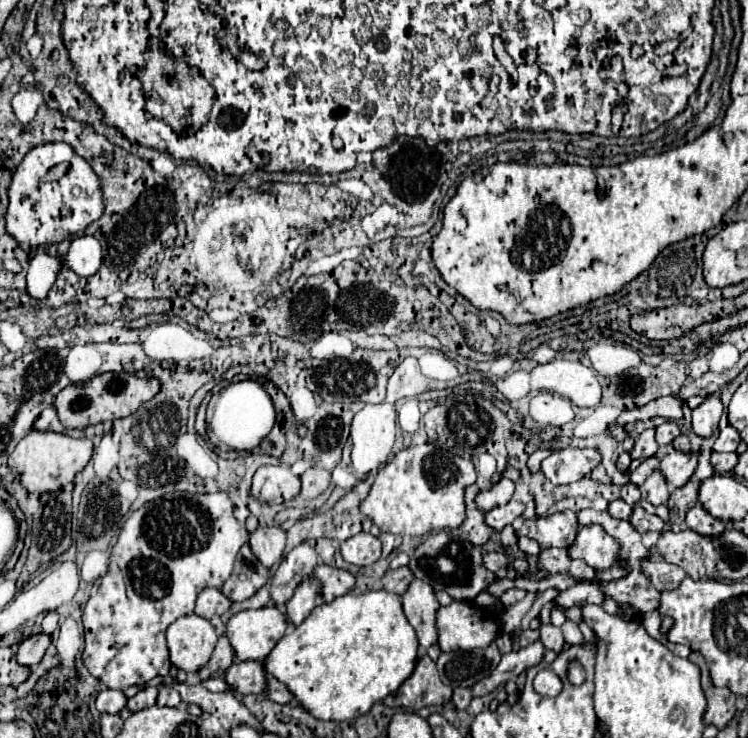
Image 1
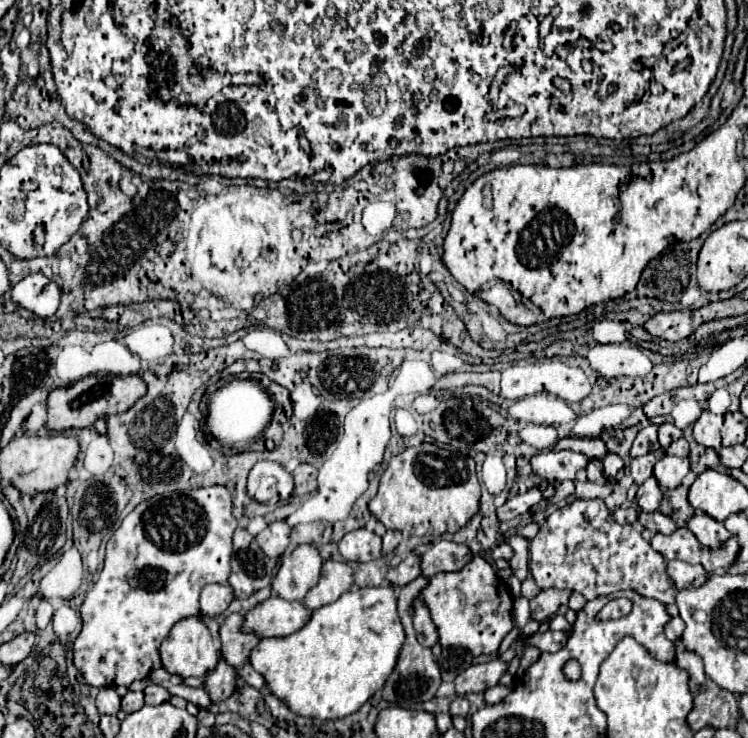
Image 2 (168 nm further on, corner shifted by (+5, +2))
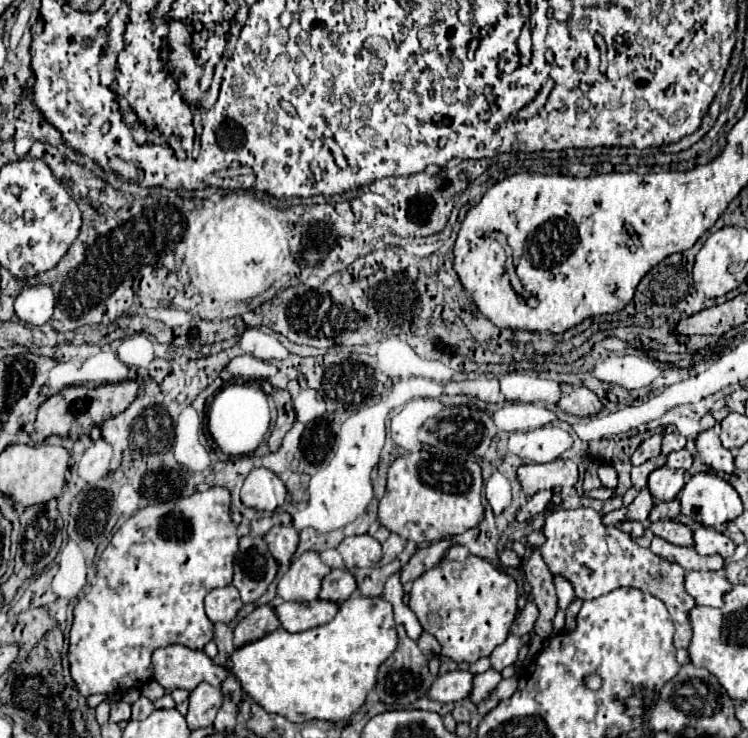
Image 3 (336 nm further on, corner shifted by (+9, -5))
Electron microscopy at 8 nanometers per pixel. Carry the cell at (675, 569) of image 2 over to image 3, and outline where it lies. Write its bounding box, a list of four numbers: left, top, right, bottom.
[686,572,732,608]

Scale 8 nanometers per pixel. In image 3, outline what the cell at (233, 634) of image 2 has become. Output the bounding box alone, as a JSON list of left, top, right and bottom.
[234,604,280,648]

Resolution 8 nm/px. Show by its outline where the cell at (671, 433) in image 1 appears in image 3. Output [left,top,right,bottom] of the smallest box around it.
[662,434,686,454]

